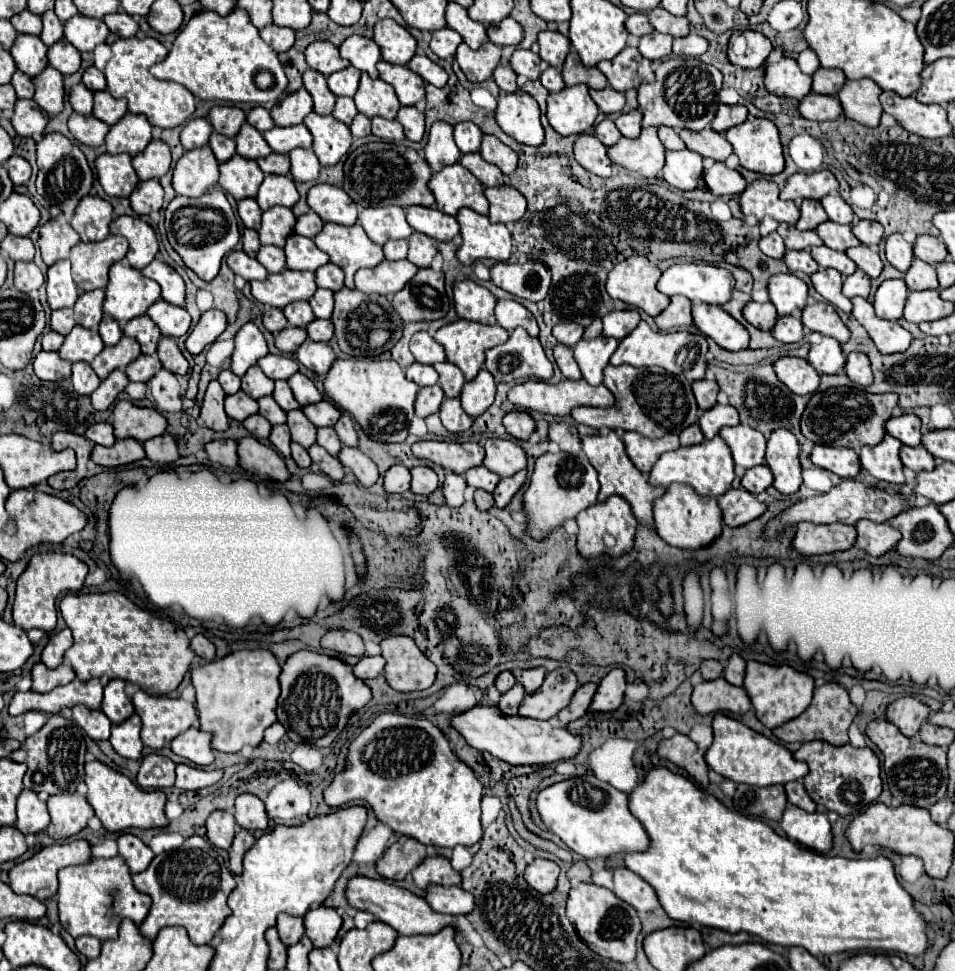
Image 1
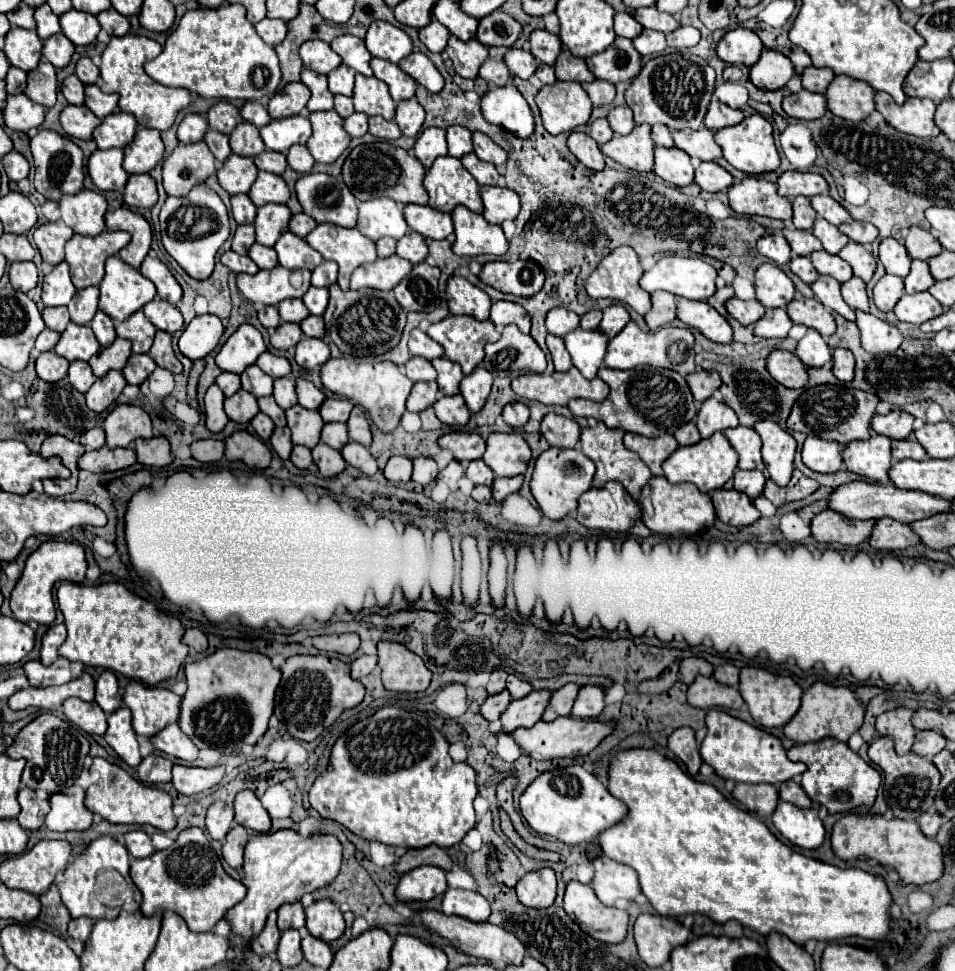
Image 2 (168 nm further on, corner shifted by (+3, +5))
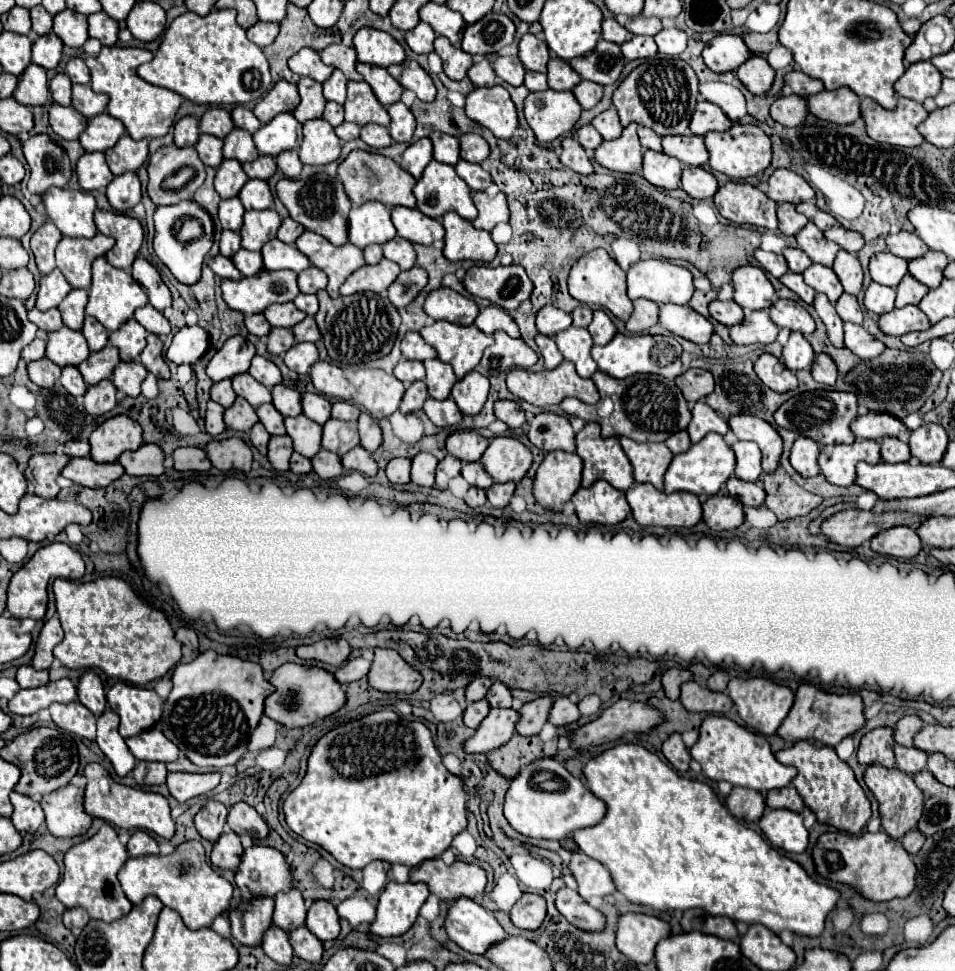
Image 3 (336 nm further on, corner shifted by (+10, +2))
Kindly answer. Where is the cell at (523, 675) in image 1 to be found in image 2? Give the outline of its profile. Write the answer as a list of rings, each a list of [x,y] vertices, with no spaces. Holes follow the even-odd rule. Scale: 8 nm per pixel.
[[[509,673],[507,677],[507,691],[511,693],[511,699],[521,699],[531,693],[531,685],[523,679],[519,679],[515,673]]]

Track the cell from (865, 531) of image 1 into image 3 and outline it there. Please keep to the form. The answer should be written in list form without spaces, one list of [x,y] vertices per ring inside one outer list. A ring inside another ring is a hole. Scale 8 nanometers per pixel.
[[[894,526],[882,530],[870,540],[870,548],[878,554],[888,554],[894,558],[914,558],[920,552],[920,538],[910,526]]]

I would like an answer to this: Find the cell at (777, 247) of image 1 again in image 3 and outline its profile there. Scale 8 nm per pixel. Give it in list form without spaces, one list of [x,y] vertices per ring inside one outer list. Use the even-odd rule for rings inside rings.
[[[756,250],[754,258],[760,262],[760,266],[770,272],[772,276],[780,278],[782,274],[788,272],[788,264],[786,264],[786,258],[782,254],[774,254],[774,252],[764,252],[764,250]]]

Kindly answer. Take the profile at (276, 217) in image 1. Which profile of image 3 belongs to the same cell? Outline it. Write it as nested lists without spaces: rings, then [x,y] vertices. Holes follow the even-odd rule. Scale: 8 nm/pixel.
[[[250,210],[244,214],[244,226],[240,230],[242,248],[262,250],[262,246],[276,238],[282,218],[276,210]]]

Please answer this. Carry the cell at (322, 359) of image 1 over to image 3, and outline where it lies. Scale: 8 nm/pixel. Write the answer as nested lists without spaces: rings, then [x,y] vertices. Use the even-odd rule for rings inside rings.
[[[296,342],[284,356],[284,364],[298,374],[308,374],[314,362],[318,362],[318,348],[312,342]]]

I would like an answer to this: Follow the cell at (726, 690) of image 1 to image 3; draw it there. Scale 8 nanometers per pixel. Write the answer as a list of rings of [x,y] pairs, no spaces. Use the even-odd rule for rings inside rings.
[[[696,682],[682,684],[680,702],[688,712],[706,712],[706,714],[728,714],[734,706],[730,696],[722,692],[712,692],[708,688],[700,688]]]

